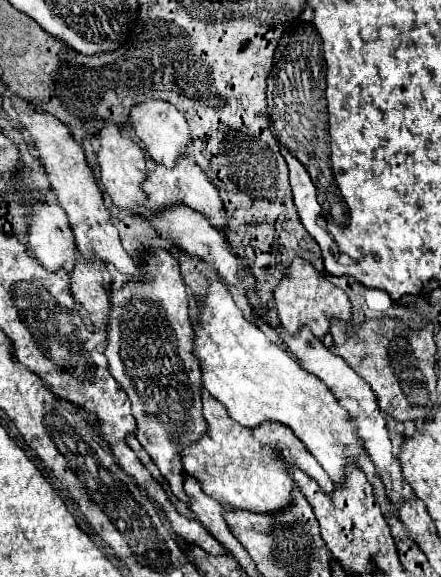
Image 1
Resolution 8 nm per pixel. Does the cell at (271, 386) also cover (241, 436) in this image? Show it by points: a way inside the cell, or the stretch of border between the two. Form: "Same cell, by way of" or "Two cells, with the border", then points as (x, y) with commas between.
Two cells, with the border (226, 409), (227, 413), (237, 423), (243, 425), (243, 427), (258, 427), (267, 421), (281, 424)

